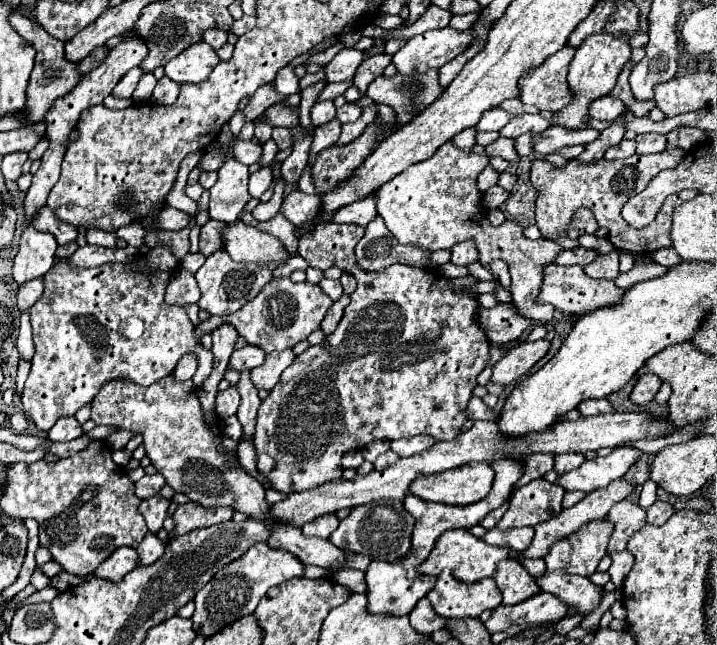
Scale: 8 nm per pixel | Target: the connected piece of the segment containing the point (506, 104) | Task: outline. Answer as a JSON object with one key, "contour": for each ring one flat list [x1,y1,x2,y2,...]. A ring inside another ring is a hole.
{"contour":[[513,98,513,100,503,100,501,104,499,104,499,108,503,108,503,110,507,110,507,112,511,112,511,114,519,114,519,112,531,112,531,114,537,114,539,110,535,108,535,106,525,106,519,98]]}

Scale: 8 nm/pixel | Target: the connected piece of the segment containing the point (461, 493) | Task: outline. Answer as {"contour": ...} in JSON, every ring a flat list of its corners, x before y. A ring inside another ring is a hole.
{"contour":[[463,464,439,474,419,474,409,492,429,502,465,506,487,496,493,476,489,464]]}

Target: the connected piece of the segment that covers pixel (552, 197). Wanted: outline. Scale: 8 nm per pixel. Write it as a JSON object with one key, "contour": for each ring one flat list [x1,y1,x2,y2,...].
{"contour":[[665,148,663,152,656,154,633,154,623,160,607,160,601,158,591,164,583,164,579,160,567,160,565,166,557,168,551,162,537,158,531,160,531,184,539,192,537,196,537,210,535,210,535,226,541,230,543,238,557,240,559,236,567,236,569,226,573,224,573,214,579,208,589,208,597,220,599,226,609,230,609,238,619,250,627,250,631,254,651,254,659,248,671,246,671,222,673,222,673,210,681,203,691,200,697,191,682,190,668,196,657,213,656,219,645,226,643,230,637,230,629,226,621,218,621,206,641,192,647,182,657,176,663,168,675,168,679,160,683,160,681,148]]}

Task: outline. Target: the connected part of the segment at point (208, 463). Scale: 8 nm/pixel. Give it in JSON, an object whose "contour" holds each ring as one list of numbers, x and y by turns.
{"contour":[[175,374,151,386,141,386,123,378,111,380,111,384,105,384,99,396,93,398,91,420,95,424,141,432,151,464,175,492,185,494,191,502,203,508,229,506,243,514,267,512,269,504,265,502,263,484,249,476,243,466,239,466,237,458,223,452,221,436,207,422,193,380,179,382]]}

